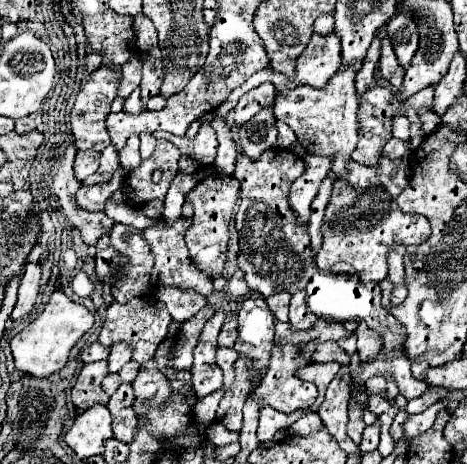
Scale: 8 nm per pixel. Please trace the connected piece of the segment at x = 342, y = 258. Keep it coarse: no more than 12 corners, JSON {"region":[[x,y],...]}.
{"region":[[351,166],[325,210],[321,270],[387,276],[395,242],[423,244],[425,216],[397,196],[407,166]]}

